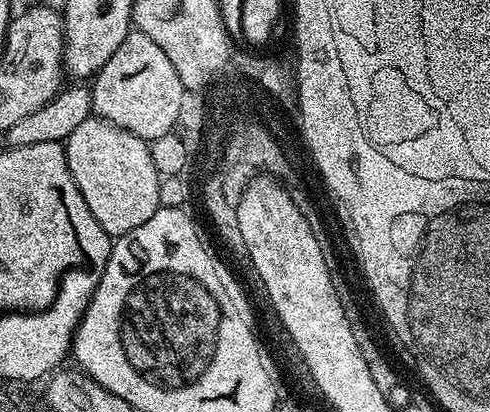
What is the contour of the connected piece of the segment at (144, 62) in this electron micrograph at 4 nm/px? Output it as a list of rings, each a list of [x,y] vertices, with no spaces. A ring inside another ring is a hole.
[[[135,29],[128,32],[126,41],[122,41],[114,57],[102,65],[90,86],[93,112],[145,141],[162,137],[162,133],[177,126],[175,123],[180,119],[186,98],[182,81],[178,73],[174,73],[174,65],[170,65],[170,57],[166,57],[146,33]]]

